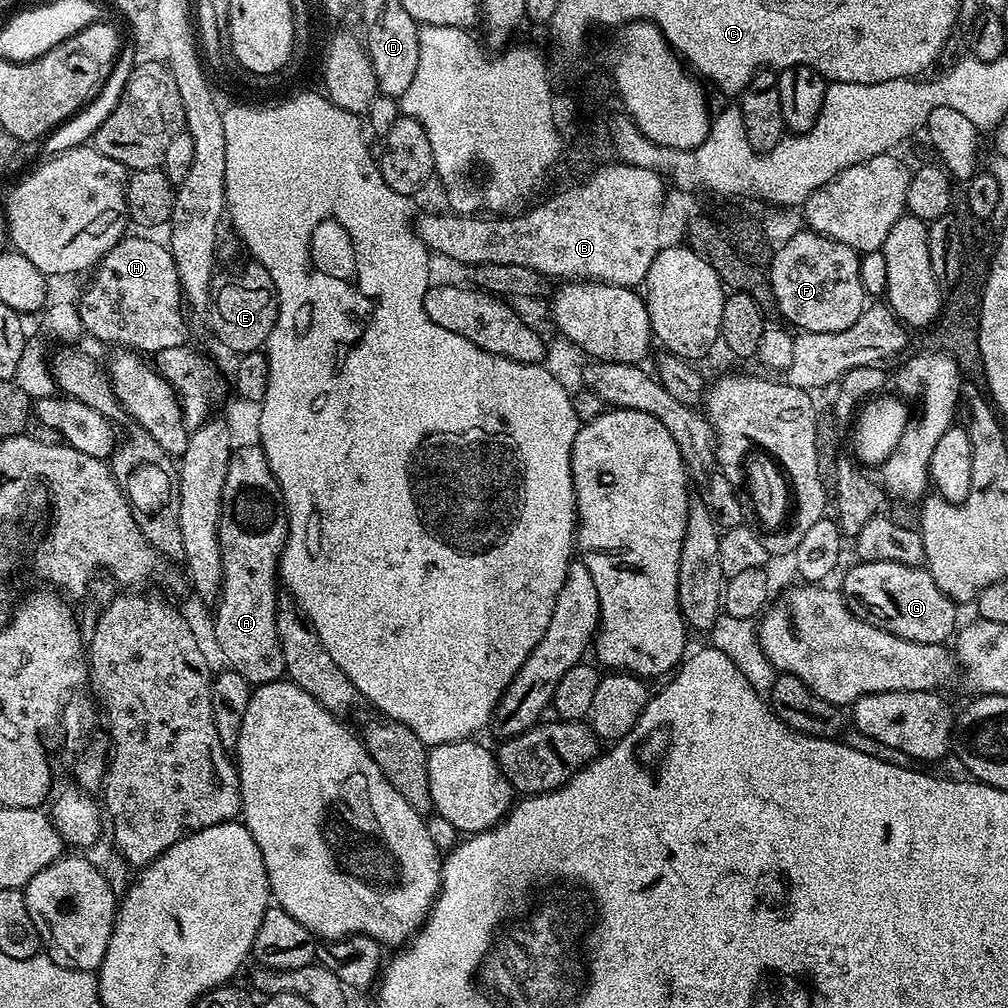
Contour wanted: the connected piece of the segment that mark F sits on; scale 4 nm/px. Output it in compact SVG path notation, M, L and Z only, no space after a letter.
M803 230L794 234L794 238L790 238L785 245L777 249L766 268L768 281L772 283L772 293L776 299L778 312L789 320L787 323L793 329L800 332L842 331L854 325L866 307L860 273L860 257L861 253L829 236L820 236L811 230Z

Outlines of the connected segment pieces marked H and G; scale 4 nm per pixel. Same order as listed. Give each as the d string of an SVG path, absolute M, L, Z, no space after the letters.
M128 234L119 240L91 273L92 281L78 299L81 326L88 336L104 344L155 354L170 350L170 346L182 346L189 339L184 325L186 305L171 251L161 241L160 245L147 240L147 235L136 235L140 236Z
M866 560L853 565L844 576L842 595L856 615L910 642L944 644L953 639L958 628L958 605L938 590L938 582L934 582L927 567L906 566L902 562L885 560Z

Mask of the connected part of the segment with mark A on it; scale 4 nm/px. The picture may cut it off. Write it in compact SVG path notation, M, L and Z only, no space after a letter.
M259 446L237 447L232 453L230 466L226 470L226 486L222 486L218 538L220 539L224 582L222 591L214 604L216 625L213 626L212 632L216 635L216 644L220 647L225 662L228 663L225 665L231 671L242 674L242 678L246 678L253 686L269 684L285 675L282 646L276 625L278 603L276 584L278 588L280 554L288 540L288 512L284 508L284 495L280 489L280 483L274 478L266 462L264 449Z

